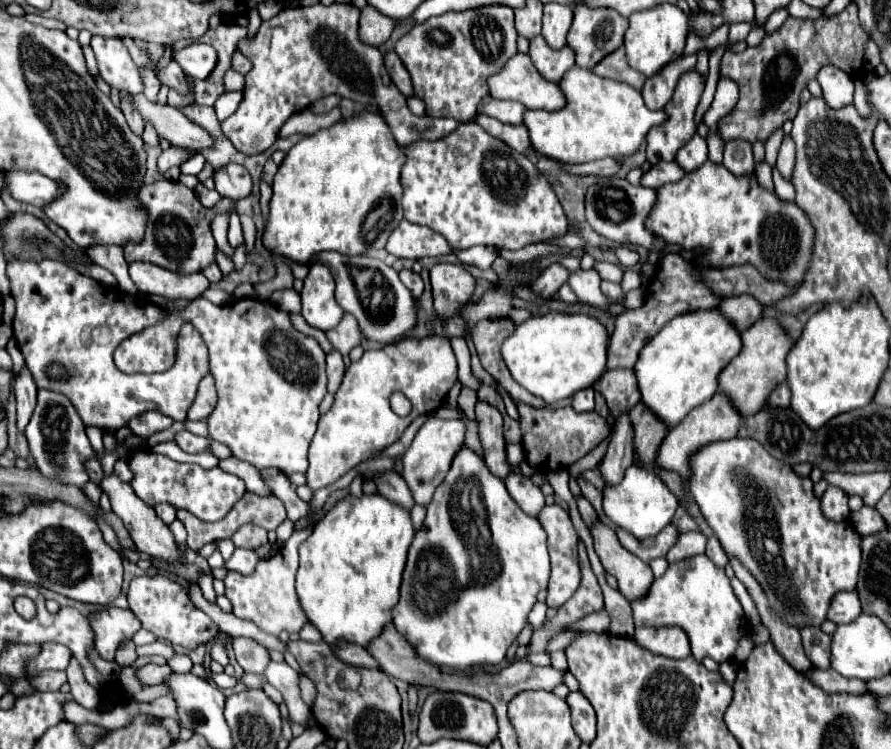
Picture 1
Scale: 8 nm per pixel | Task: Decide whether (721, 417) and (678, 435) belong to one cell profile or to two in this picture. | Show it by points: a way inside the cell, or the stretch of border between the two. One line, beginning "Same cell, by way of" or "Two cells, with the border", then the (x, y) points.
Same cell, by way of (705, 435)

